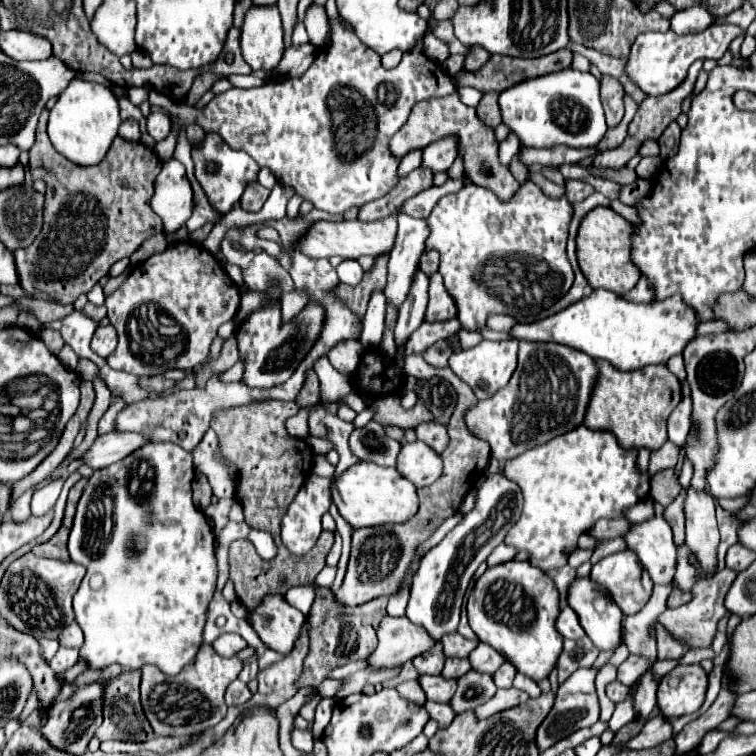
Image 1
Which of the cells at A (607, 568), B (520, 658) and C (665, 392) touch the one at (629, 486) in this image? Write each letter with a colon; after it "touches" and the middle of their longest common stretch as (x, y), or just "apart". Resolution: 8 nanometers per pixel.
A: apart
B: touches (537, 567)
C: touches (613, 436)

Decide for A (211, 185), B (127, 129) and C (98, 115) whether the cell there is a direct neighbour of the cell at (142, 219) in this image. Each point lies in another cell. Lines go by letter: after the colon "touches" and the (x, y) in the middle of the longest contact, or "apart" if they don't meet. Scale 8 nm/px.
A: apart
B: touches (127, 139)
C: touches (66, 157)

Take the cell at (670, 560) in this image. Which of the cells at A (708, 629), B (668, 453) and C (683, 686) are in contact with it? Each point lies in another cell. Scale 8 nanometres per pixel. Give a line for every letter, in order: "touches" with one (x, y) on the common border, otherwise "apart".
A: touches (676, 564)
B: apart
C: apart

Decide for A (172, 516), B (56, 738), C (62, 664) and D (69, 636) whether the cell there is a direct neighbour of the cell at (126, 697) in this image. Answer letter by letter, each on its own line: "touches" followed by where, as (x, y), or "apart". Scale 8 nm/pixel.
A: touches (131, 670)
B: touches (102, 708)
C: apart
D: apart

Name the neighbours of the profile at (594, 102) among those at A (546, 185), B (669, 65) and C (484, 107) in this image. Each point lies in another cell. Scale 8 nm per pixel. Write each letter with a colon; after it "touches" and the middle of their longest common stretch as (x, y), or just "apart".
A: apart
B: apart
C: touches (499, 108)

